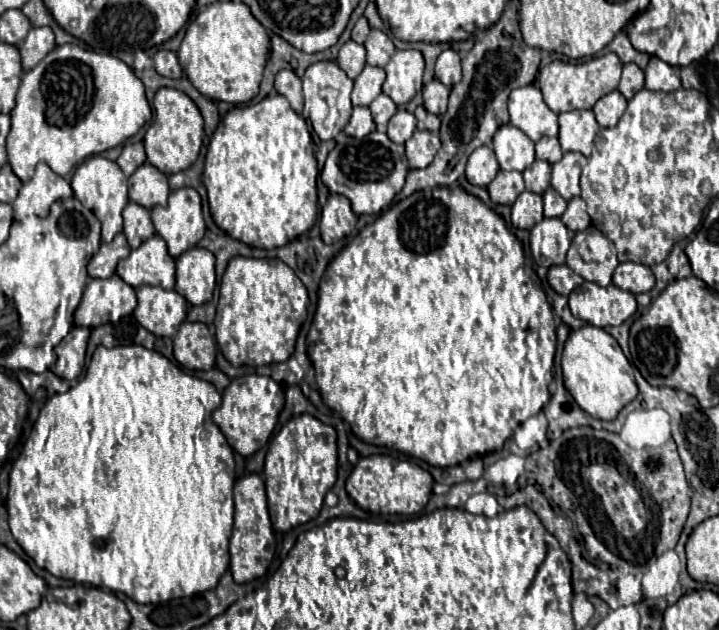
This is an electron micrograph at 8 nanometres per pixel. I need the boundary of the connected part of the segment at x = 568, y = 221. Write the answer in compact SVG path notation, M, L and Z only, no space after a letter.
M574 197L568 201L568 209L564 211L564 215L560 217L564 221L564 225L568 225L570 231L578 233L590 227L590 217L586 213L586 203L582 197Z

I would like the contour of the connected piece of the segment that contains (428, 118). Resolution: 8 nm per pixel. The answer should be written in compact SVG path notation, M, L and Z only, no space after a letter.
M416 107L414 115L416 115L416 119L418 119L418 129L420 129L420 131L426 129L426 131L430 131L430 133L438 133L438 129L440 129L440 117L438 117L438 115L428 113L424 107Z

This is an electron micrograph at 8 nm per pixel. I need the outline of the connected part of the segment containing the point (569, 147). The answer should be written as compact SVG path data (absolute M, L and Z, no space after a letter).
M568 111L558 115L560 123L560 145L562 151L578 151L584 157L590 157L592 143L596 133L600 131L600 125L594 119L592 111Z

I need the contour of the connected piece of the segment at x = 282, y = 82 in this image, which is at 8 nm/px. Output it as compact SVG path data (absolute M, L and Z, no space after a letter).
M284 69L276 75L276 91L280 95L284 95L292 109L296 113L302 113L302 105L304 105L304 99L302 99L302 81L296 73L292 73L290 69Z

